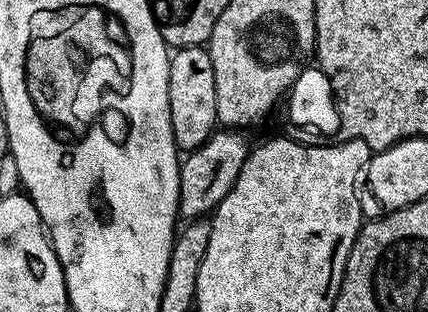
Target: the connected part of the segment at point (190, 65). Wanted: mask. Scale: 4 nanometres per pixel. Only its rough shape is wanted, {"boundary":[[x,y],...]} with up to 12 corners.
{"boundary":[[204,46],[169,60],[171,129],[182,152],[213,136],[215,69]]}

